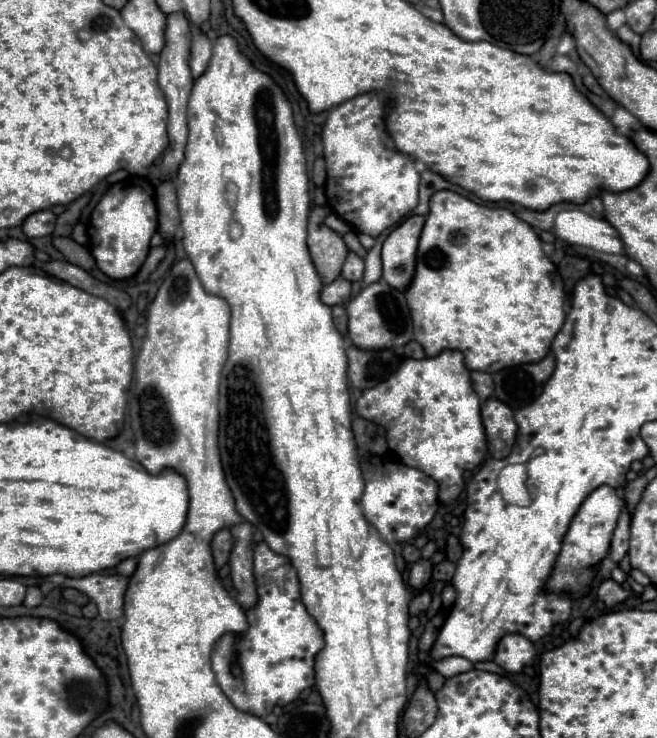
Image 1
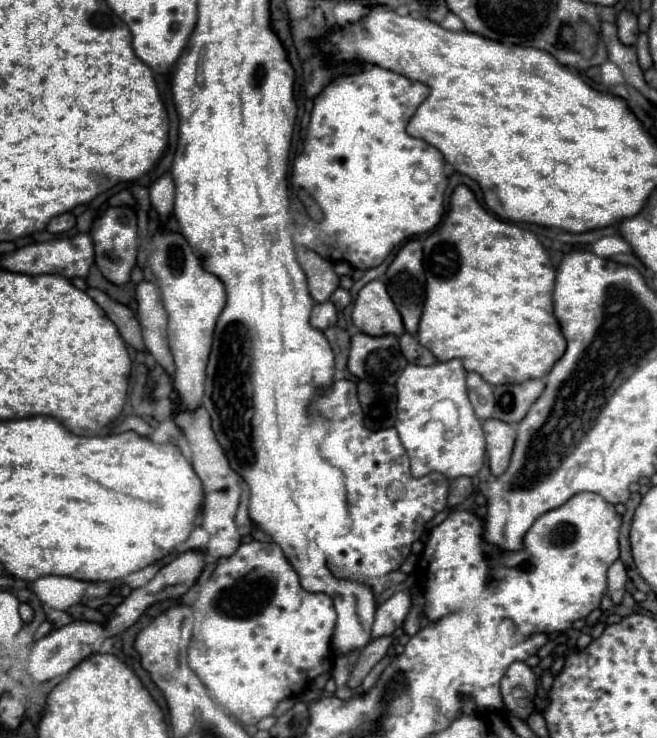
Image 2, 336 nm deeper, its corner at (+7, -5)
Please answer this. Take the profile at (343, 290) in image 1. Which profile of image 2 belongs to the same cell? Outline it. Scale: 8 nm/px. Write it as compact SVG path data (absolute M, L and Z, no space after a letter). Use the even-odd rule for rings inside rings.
M324 302L324 304L316 304L312 308L312 316L310 316L310 324L318 330L326 330L330 326L336 324L336 308L332 302Z

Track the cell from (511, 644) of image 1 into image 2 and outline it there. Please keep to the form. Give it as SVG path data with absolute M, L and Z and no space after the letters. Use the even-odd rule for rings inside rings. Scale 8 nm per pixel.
M514 662L508 668L500 688L502 688L504 704L514 716L518 716L520 720L526 720L534 712L536 678L524 662Z

